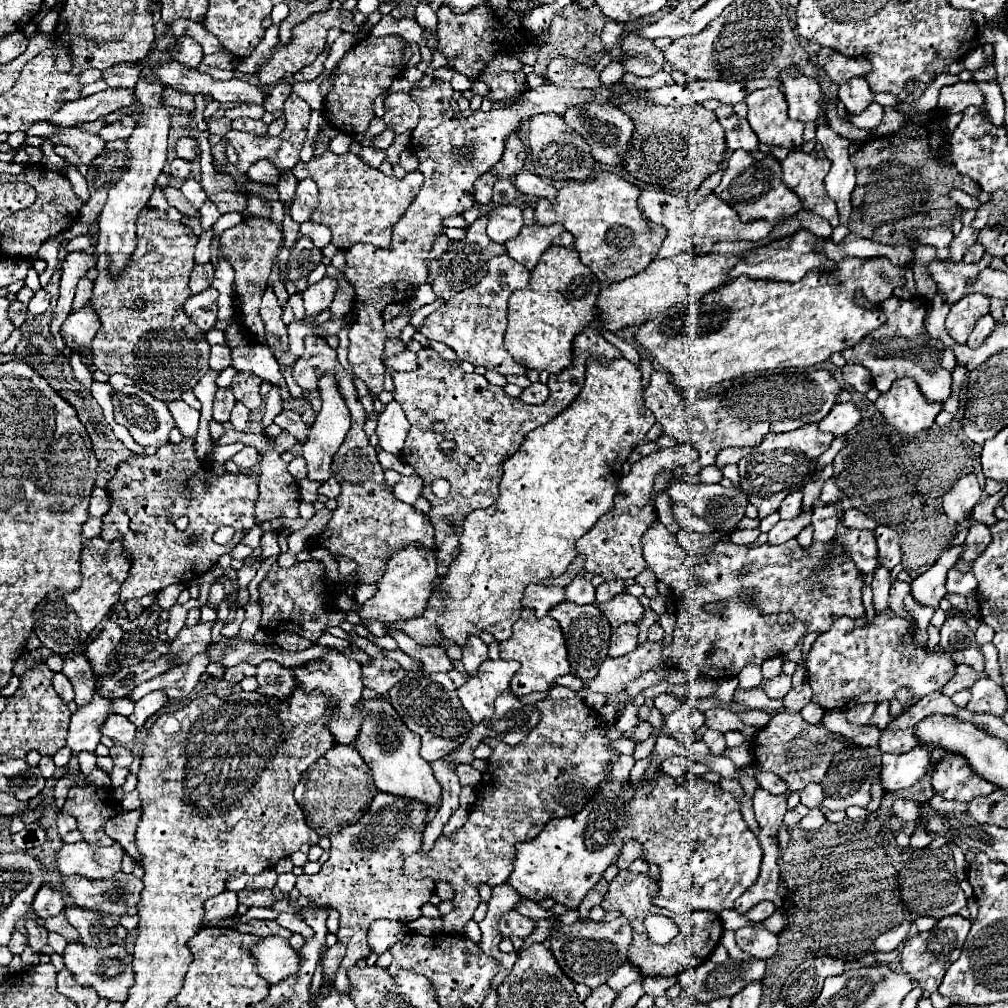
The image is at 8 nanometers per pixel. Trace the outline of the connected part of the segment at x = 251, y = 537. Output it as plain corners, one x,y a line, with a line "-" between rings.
255,524
255,526
253,526
253,528
247,532
247,536
243,538
243,544
251,546
251,548
259,548
261,536
263,536
263,528
261,528
259,524

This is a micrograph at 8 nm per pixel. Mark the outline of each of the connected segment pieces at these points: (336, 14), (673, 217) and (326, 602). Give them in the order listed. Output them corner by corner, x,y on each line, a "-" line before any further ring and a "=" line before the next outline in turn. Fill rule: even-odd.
331,8
327,12
317,12
313,14
309,20
305,20
303,24
299,24
293,32
293,40
289,44
279,44
275,50
273,50
273,58
261,66
261,72
257,74
261,84
265,86
271,86
275,82
281,82
289,76
293,76
295,72
299,72
301,68
309,66
323,50
325,50
325,42
327,42
327,30
329,28
339,28
339,30
350,32
353,34
360,33
364,30
371,30
373,26
362,24
355,26
353,24
353,12
345,10
345,8
=
641,190
639,196
639,206
643,210
643,214
647,216
647,220
655,222
655,224
663,224
667,228
667,238
661,244
659,250
659,258
667,258
667,256
675,256
679,252
687,252
687,250
695,250
695,252
709,252
713,248
713,244
717,242
737,242
737,240
761,240
765,236
769,236
773,232
773,228
779,222
739,222
739,216
735,214
735,210
731,210
731,206
723,204
723,200
719,200
717,196
709,194
705,198
705,204
699,204
693,212
687,206
687,200
683,196
673,196
667,192
657,192
657,190
=
295,562
291,568
281,568
279,564
273,564
259,584
259,602
263,608
261,628
291,632
315,644
329,626
339,626
347,616
345,610
339,610
335,606
335,598
337,590
331,588
331,584
327,582
323,562

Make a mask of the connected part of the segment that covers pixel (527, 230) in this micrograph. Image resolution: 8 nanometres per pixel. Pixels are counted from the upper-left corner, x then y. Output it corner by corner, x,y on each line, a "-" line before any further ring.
553,224
553,226
523,226
523,230
519,232
517,238
509,240
507,246
507,254
523,264
529,272
537,266
539,256
553,244
553,240
563,232
561,224

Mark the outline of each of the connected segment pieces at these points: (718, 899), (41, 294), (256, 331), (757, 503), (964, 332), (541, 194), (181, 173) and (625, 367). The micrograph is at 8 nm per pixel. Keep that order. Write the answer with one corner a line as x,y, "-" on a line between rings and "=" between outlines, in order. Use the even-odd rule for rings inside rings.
657,774
657,778
641,782
641,788
633,788
631,784
623,788
619,782
609,778
579,814
551,820
537,838
521,842
517,846
515,866
511,876
507,878
507,884
511,884
517,894
527,900
541,902
545,898
553,898
567,910
577,910
585,894
615,862
625,838
641,842
643,860
653,862
661,868
659,890
655,892
653,904
671,912
707,910
721,914
723,910
733,908
733,902
757,880
763,858
763,850
759,846
757,836
749,830
739,812
739,802
731,792
721,790
719,784
699,778
699,782
679,786
673,778
=
41,288
41,290
31,298
31,302
29,302
29,312
31,312
33,316
39,316
39,314
43,314
43,312
49,308
49,302
51,302
51,294
=
245,218
237,226
225,230
221,234
221,248
229,256
229,262
235,268
235,284
233,294
237,302
239,314
243,314
243,324
249,328
249,334
255,336
259,344
265,344
263,340
263,320
259,316
259,302
261,302
261,288
267,288
267,280
271,274
271,266
275,256
279,254
283,242
281,226
273,224
269,218
=
807,424
795,432
763,436
763,442
755,446
753,452
747,454
747,458
739,460
739,486
747,494
749,502
759,510
759,518
777,512
781,500
787,494
803,488
809,482
809,478
815,474
817,458
829,448
833,438
833,434
821,432
817,424
=
967,294
967,298
953,304
947,316
949,336
955,342
965,344
971,334
971,326
975,326
975,322
983,318
983,314
989,314
989,304
991,300
985,294
=
519,172
515,176
515,186
519,192
527,194
527,196
535,196
535,198
547,198
547,200
555,200
557,196
557,188
551,186
549,182
545,182
543,178
531,174
531,172
=
177,158
169,164
169,174
173,178
183,178
185,180
189,176
189,172
191,172
191,162
181,162
181,158
=
589,358
585,384
575,402
551,422
527,434
521,448
503,464
505,474
499,484
497,502
485,510
475,510
465,518
461,554
449,566
449,574
441,580
439,594
437,590
431,594
425,614
409,622
401,620
389,624
385,632
397,630
411,636
421,646
439,646
443,650
453,644
463,648
469,636
479,636
481,632
491,632
499,642
511,638
511,626
521,616
521,598
527,584
561,576
567,570
577,556
575,542
611,510
621,478
621,466
653,424
655,416
643,402
639,368
625,358
611,364
599,364

